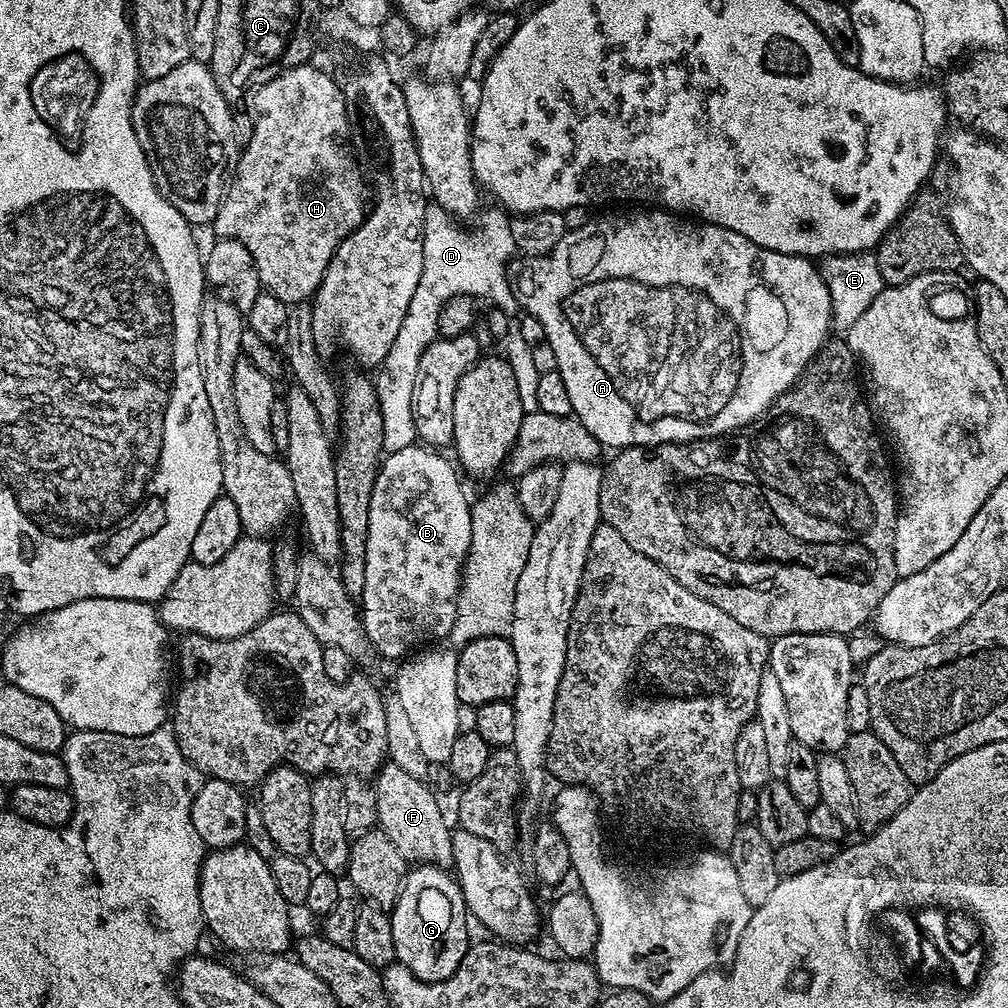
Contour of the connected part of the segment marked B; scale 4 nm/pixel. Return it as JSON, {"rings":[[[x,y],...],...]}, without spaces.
{"rings":[[[414,443],[406,450],[389,452],[381,459],[380,468],[376,471],[376,481],[374,490],[370,494],[370,526],[366,534],[366,586],[359,596],[359,603],[362,605],[362,619],[364,622],[364,632],[368,635],[369,643],[373,649],[376,648],[384,656],[399,661],[407,657],[413,650],[423,649],[433,642],[440,642],[443,638],[451,637],[454,618],[458,610],[458,598],[460,597],[460,582],[464,575],[464,560],[468,557],[470,550],[470,534],[472,533],[472,504],[470,496],[464,493],[464,488],[460,485],[460,480],[456,477],[458,468],[451,459],[444,457],[439,451],[428,446],[421,446]]]}

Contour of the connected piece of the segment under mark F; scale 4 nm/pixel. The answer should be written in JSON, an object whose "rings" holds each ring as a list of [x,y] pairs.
{"rings":[[[386,762],[374,777],[374,787],[378,798],[379,831],[394,842],[394,847],[402,858],[416,864],[439,864],[448,866],[452,863],[452,834],[444,821],[444,812],[436,801],[436,796],[424,785],[425,781],[414,774],[406,774],[402,766]]]}

